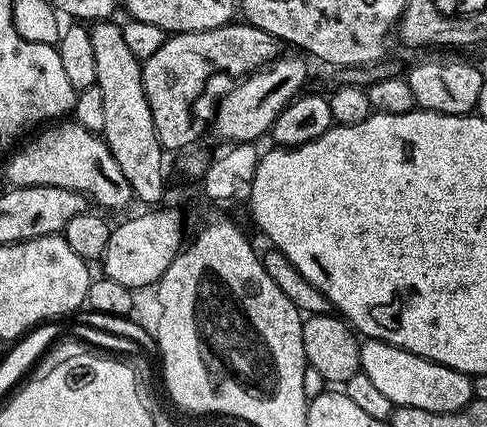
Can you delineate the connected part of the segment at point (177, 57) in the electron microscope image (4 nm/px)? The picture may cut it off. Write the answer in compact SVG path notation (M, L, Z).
M244 22L224 24L215 30L179 32L170 35L141 65L143 90L150 103L154 119L155 134L161 147L188 149L204 132L210 123L210 113L215 104L211 99L197 100L205 92L212 76L226 72L232 78L244 78L282 55L283 45L267 30L259 30Z

